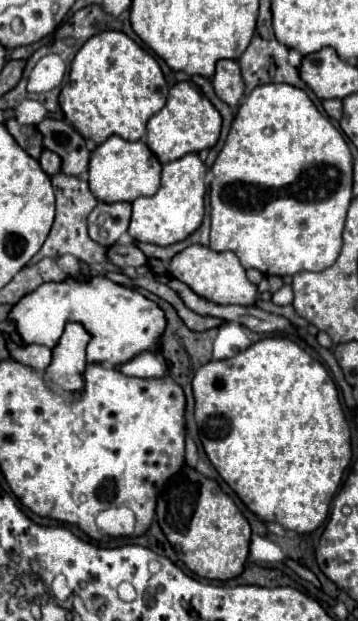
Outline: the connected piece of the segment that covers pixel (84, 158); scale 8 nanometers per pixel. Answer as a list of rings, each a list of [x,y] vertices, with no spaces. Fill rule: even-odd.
[[[46,118],[38,124],[44,136],[44,148],[56,152],[62,158],[62,172],[76,176],[88,170],[90,152],[86,140],[64,120]]]

